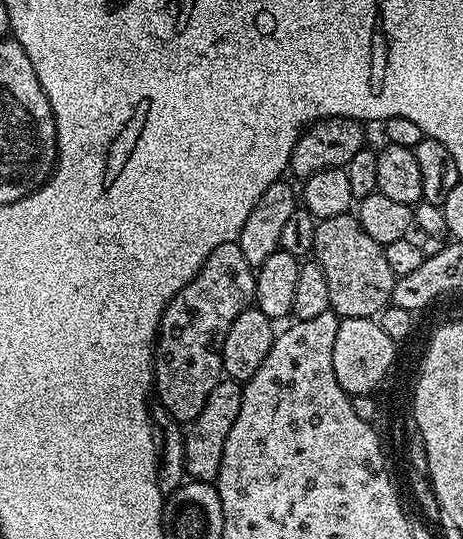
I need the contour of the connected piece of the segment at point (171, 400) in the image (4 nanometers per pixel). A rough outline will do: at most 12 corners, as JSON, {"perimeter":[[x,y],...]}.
{"perimeter":[[209,252],[159,321],[154,393],[190,424],[224,377],[256,271]]}

